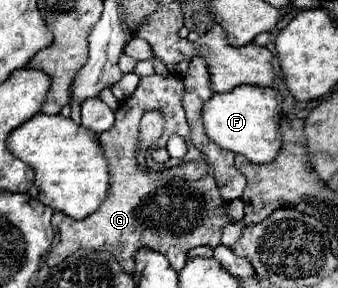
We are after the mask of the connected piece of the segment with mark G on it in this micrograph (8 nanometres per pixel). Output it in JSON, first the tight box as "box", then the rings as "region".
{"box":[47,76,231,272],"region":[[[145,76],[141,78],[135,92],[119,106],[115,112],[113,128],[105,130],[99,140],[107,148],[107,158],[111,160],[111,196],[97,212],[79,222],[61,222],[59,224],[59,242],[49,252],[47,264],[55,266],[63,262],[69,254],[79,248],[107,250],[117,256],[125,272],[135,270],[135,256],[139,250],[147,248],[163,254],[171,268],[179,272],[185,266],[187,252],[195,246],[219,246],[223,226],[231,224],[227,216],[227,200],[219,194],[217,188],[199,186],[199,182],[185,182],[179,178],[159,178],[149,172],[143,172],[139,166],[139,122],[143,112],[159,108],[165,112],[165,118],[183,118],[183,78],[169,76]]]}

